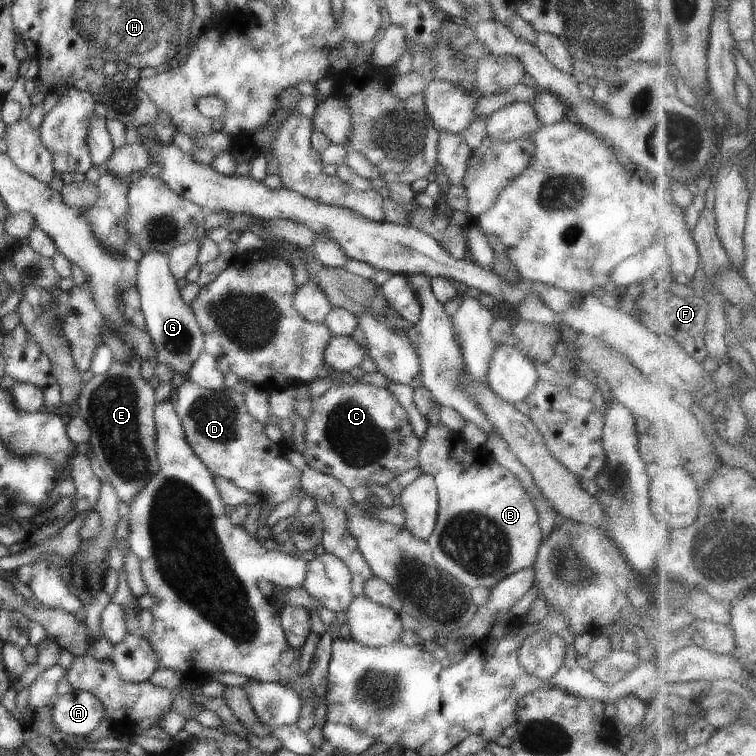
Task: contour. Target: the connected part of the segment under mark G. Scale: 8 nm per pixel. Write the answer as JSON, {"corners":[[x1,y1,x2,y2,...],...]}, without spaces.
{"corners":[[143,252,137,262,136,284,140,293,140,310,145,318,145,330,156,346,159,363,169,364,175,372,187,373,205,350,204,333,198,324,192,307,182,301,180,288,172,276,169,256,163,252]]}

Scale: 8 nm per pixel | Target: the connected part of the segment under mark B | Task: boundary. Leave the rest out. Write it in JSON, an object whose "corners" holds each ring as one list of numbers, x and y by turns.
{"corners":[[430,423,425,437,421,440,417,466,423,473,434,478,439,504,436,524,427,541,434,564,453,577,457,583,469,590,474,587,491,589,505,576,533,566,542,540,538,513,515,474,494,459,476,458,466,448,466,444,454,436,460,436,460,434,456,434,454,430,450,430,442,423]]}

